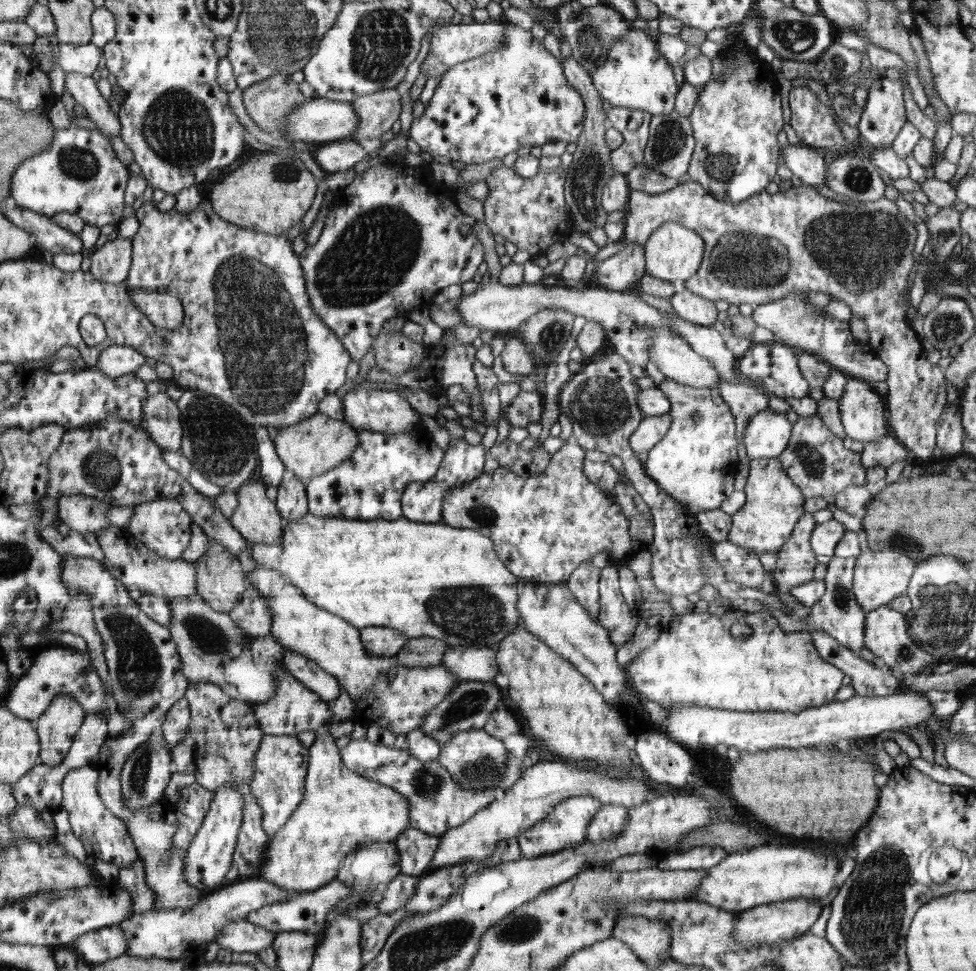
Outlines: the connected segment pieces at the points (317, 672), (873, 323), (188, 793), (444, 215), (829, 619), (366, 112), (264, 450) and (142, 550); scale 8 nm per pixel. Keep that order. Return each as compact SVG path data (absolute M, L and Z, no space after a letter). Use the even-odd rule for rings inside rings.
M285 649L283 666L291 675L294 675L294 678L300 680L309 690L317 692L327 703L334 704L340 696L337 678L328 674L316 662L303 654L294 652L291 649Z
M688 179L684 183L676 185L676 188L672 188L666 193L650 194L645 193L641 190L630 190L629 199L627 202L626 217L623 220L625 225L625 235L620 240L610 240L607 238L607 245L600 249L592 258L586 262L586 268L582 279L589 280L591 275L598 267L598 264L606 258L613 256L616 252L619 252L628 243L638 243L645 248L645 242L649 240L649 236L656 230L662 223L666 222L678 222L682 223L682 226L689 227L690 230L696 231L701 235L702 240L705 242L705 253L701 262L701 268L697 270L697 273L685 281L685 288L694 294L700 295L706 300L715 302L716 300L726 300L730 305L736 304L750 304L754 307L766 306L769 302L780 300L793 292L824 292L824 294L830 294L833 300L844 301L850 306L851 314L858 314L863 318L864 324L866 324L866 330L868 332L868 340L866 346L869 351L876 357L878 357L888 369L888 393L886 396L886 408L888 408L888 419L890 426L896 431L896 439L902 444L908 452L912 452L914 460L917 459L920 463L926 463L933 460L932 453L937 447L937 421L941 418L944 408L946 406L946 385L944 384L945 377L942 374L942 370L937 368L936 364L931 364L928 361L925 352L922 351L922 341L919 336L916 335L914 329L911 328L911 322L907 319L906 311L911 306L910 297L905 296L906 286L908 286L908 276L910 271L914 268L914 243L916 242L916 227L914 223L907 220L905 216L900 213L898 206L892 200L886 199L886 197L879 198L874 202L854 202L845 204L834 201L830 198L824 197L814 189L813 186L808 184L802 184L798 187L793 185L787 188L785 191L778 191L775 194L770 194L767 191L753 194L750 198L747 198L744 202L726 202L714 198L708 191L696 181ZM903 296L909 300L909 303L903 303Z
M192 783L181 792L181 797L175 804L177 815L177 832L173 836L173 848L180 850L190 846L192 837L201 828L206 813L209 812L215 791L210 791L198 783Z
M384 163L358 173L351 184L335 192L335 200L326 216L319 239L316 244L306 247L301 252L302 262L306 262L306 274L310 274L309 298L314 298L313 309L318 310L318 314L322 314L322 318L326 318L326 324L338 334L353 359L360 362L361 358L370 350L386 320L406 317L415 307L432 304L442 288L446 288L450 284L461 285L469 280L474 280L474 272L484 262L483 244L478 242L478 238L473 232L474 225L474 218L466 216L457 205L456 191L444 182L430 182L429 175L420 168L406 163Z
M832 556L826 565L826 576L824 578L825 591L822 598L810 607L809 615L806 618L800 618L796 615L788 615L780 610L772 610L767 608L759 600L748 600L745 598L732 599L733 609L754 613L766 609L770 614L776 617L780 629L786 633L795 631L822 631L835 638L842 646L853 650L859 654L864 647L864 627L865 627L865 611L858 604L853 591L853 572L855 560L857 557L840 558Z
M395 88L358 97L351 102L357 118L353 139L381 137L401 116L400 94Z
M256 426L255 430L256 439L258 439L258 458L261 459L260 480L268 489L276 490L288 475L285 463L280 460L274 447L272 430L260 426Z
M110 524L96 532L98 543L103 551L104 565L118 580L122 581L132 593L165 597L168 600L179 596L193 596L197 592L197 564L180 559L172 561L161 558L141 544L124 527Z

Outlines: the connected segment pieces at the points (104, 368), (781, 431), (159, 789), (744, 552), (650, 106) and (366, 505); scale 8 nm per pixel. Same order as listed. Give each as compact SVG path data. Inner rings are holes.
M112 345L101 353L96 366L106 376L118 378L130 373L136 373L144 364L145 356L129 346Z
M762 410L752 416L744 429L744 444L750 461L775 460L790 444L792 426L785 414L773 410Z
M161 732L152 734L147 742L138 745L128 756L121 770L121 793L125 806L129 806L131 810L137 810L137 808L151 806L157 800L164 798L165 790L174 772L172 762L172 750L165 746Z
M728 540L713 544L712 550L713 556L723 566L729 581L757 588L765 593L776 590L772 573L764 570L754 550L737 546Z
M631 29L608 51L606 62L591 74L592 85L607 106L636 109L651 116L674 111L674 96L678 92L669 59L656 50L654 40L641 29Z
M423 425L406 434L382 434L361 430L358 432L360 444L350 458L336 465L334 470L316 476L306 486L309 507L312 514L319 517L346 517L349 519L396 520L404 516L400 498L410 482L432 481L436 470L444 464L445 453L433 440L433 436Z

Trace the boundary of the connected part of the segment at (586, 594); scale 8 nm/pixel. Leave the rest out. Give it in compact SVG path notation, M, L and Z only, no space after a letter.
M592 559L581 562L565 585L573 592L575 599L586 607L591 617L598 622L600 602L601 569L592 563Z

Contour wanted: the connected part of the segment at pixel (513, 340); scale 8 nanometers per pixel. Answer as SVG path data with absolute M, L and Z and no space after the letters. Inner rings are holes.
M517 333L510 335L501 352L503 367L508 373L529 375L535 370L535 361L530 348L519 338Z

